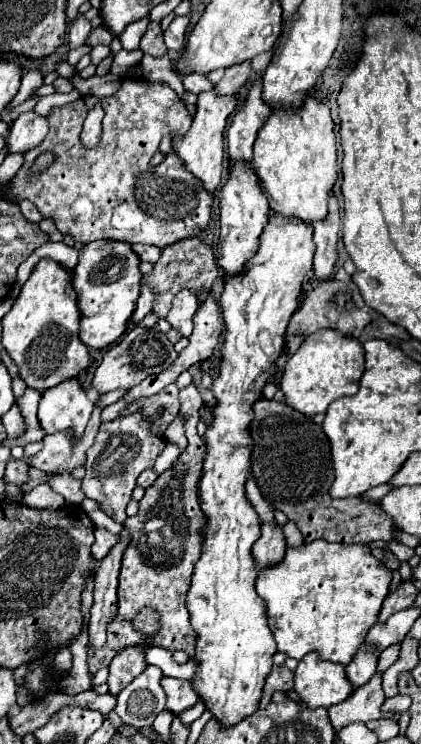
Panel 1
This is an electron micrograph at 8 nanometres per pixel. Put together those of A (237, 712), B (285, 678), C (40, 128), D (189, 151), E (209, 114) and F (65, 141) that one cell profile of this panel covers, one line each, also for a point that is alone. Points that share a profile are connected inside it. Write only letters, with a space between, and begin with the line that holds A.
A
B
C
D E
F

